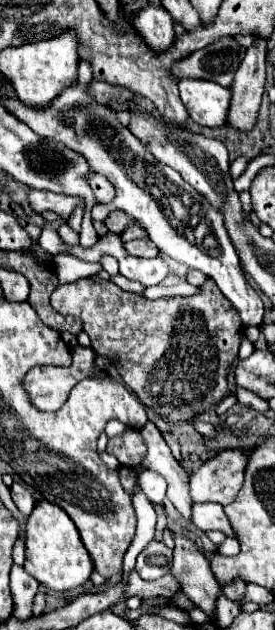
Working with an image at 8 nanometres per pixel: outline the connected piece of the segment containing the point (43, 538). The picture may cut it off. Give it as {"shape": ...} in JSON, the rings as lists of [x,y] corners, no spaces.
{"shape":[[[44,500],[44,502],[36,504],[32,514],[28,516],[24,570],[30,576],[34,576],[40,584],[44,584],[46,588],[50,588],[54,592],[74,590],[90,578],[90,574],[94,570],[94,562],[92,562],[88,550],[84,548],[74,522],[68,518],[68,514],[60,506]]]}

